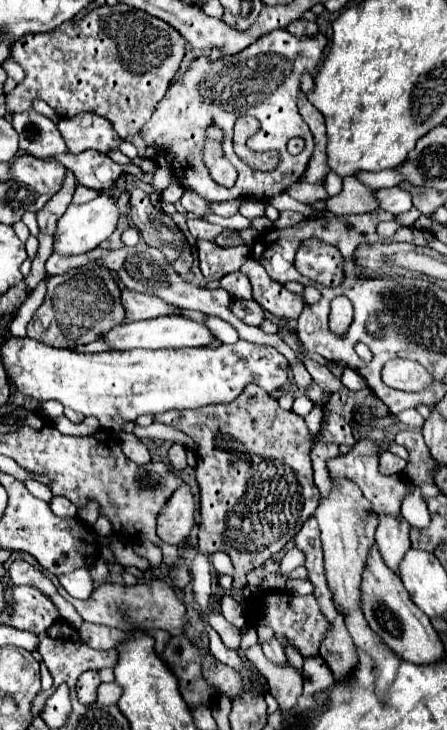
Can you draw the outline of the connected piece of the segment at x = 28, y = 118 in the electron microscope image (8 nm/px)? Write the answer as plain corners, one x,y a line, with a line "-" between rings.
34,109
12,115
12,125
20,135
20,147
26,149
30,155
46,159
60,153
68,153
60,131
56,131
56,123
36,113

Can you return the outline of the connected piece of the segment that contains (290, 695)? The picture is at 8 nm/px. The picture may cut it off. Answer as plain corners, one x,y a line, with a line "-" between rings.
258,643
246,650
245,657
266,677
270,693
280,703
280,709
296,707
296,699
302,693
302,675
290,663
272,663

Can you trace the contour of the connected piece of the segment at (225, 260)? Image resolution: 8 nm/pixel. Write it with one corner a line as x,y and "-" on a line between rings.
197,240
197,247
200,271
206,281
220,281
224,275
240,269
250,257
250,249
240,249
240,246
222,249
214,242

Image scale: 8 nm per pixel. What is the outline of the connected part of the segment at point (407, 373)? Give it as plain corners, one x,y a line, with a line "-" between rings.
392,359
381,371
383,382
394,389
402,391
420,391
428,387
428,373
416,361

